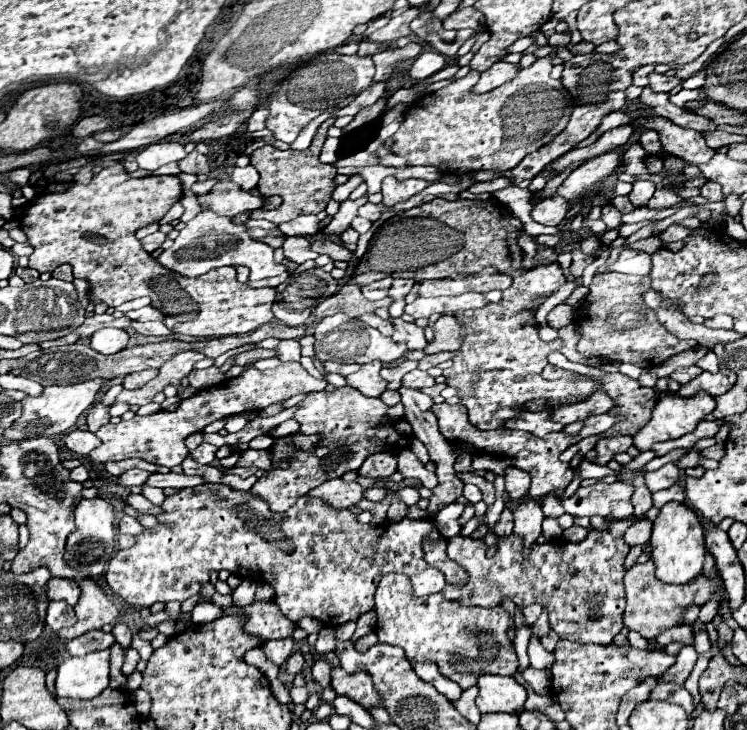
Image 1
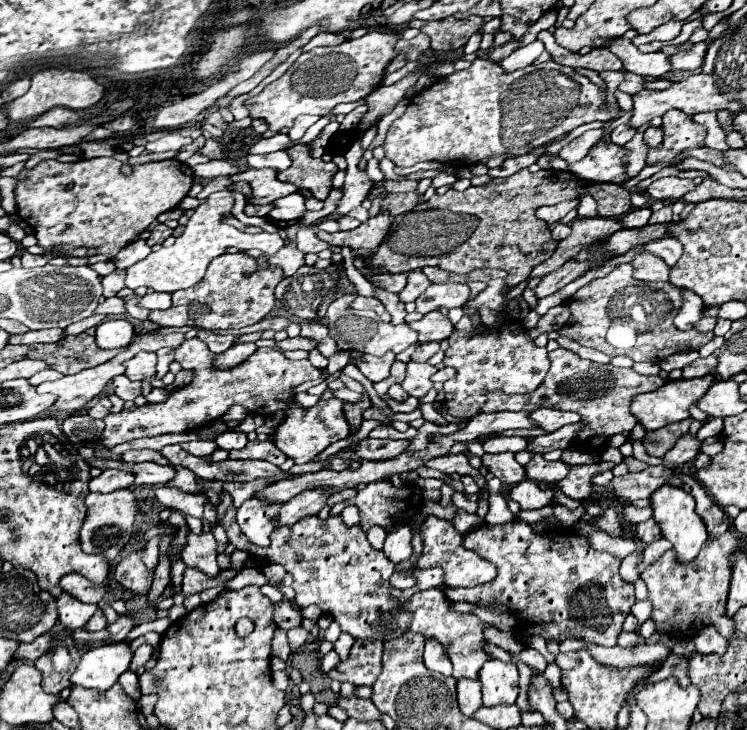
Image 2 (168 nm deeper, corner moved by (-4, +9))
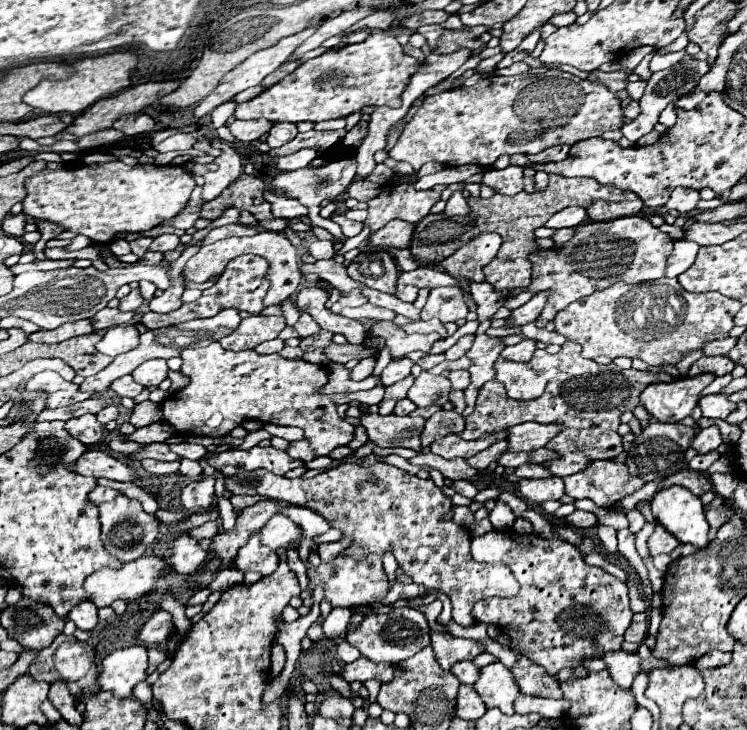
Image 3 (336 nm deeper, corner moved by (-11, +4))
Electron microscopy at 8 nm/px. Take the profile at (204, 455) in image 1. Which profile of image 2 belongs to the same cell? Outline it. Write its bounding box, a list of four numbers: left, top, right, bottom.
[182,440,216,458]

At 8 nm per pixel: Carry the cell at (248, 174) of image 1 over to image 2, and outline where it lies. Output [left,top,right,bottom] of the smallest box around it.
[248,150,290,170]

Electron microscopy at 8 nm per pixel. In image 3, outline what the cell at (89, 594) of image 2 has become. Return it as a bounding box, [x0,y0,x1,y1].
[85,555,169,607]

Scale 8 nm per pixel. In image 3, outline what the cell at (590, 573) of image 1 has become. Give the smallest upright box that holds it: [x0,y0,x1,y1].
[471,531,633,675]

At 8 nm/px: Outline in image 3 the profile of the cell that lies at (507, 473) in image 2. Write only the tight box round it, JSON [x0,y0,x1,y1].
[467,441,507,469]

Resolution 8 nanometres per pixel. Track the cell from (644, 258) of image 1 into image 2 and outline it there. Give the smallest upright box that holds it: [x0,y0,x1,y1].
[644,238,682,266]

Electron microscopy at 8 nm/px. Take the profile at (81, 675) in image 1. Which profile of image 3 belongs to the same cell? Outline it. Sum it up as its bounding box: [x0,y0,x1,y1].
[99,645,147,697]

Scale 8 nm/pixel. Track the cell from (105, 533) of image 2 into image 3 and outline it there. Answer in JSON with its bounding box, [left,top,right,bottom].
[99,495,159,563]

